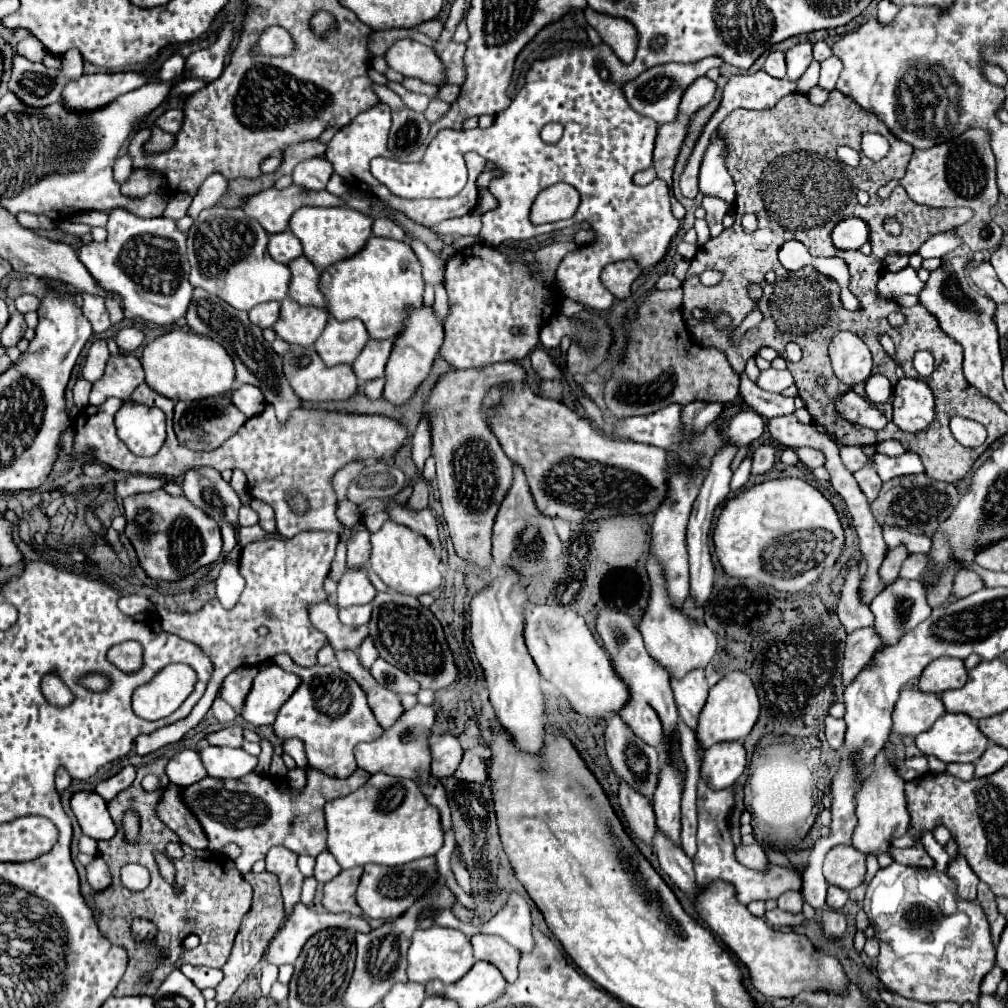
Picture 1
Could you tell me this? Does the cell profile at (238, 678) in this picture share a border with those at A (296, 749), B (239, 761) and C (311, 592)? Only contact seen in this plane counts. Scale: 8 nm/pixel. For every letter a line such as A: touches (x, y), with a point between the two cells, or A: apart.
A: apart
B: apart
C: touches (232, 671)

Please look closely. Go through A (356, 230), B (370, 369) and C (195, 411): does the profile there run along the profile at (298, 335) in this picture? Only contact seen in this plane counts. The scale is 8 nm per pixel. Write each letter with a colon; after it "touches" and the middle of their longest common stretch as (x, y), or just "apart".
A: apart
B: apart
C: apart

